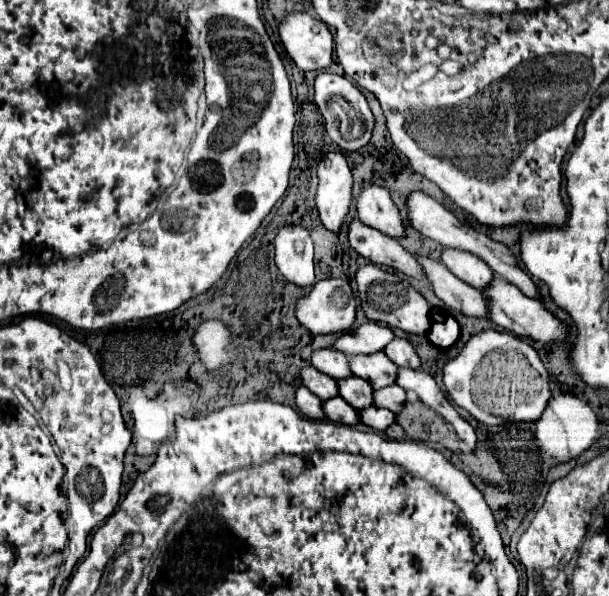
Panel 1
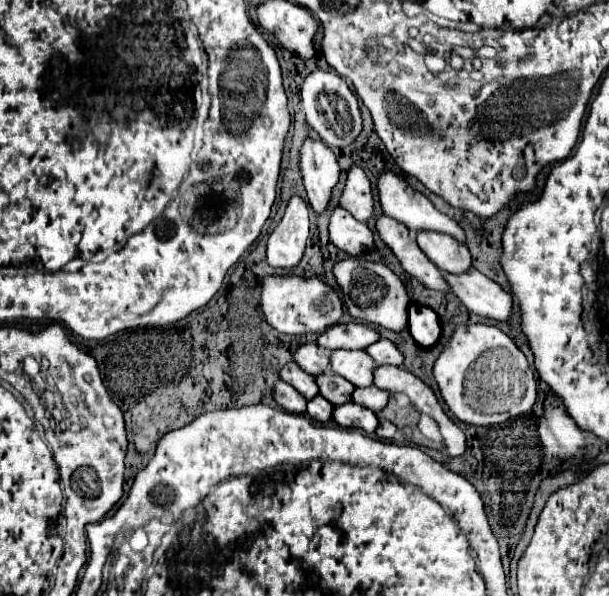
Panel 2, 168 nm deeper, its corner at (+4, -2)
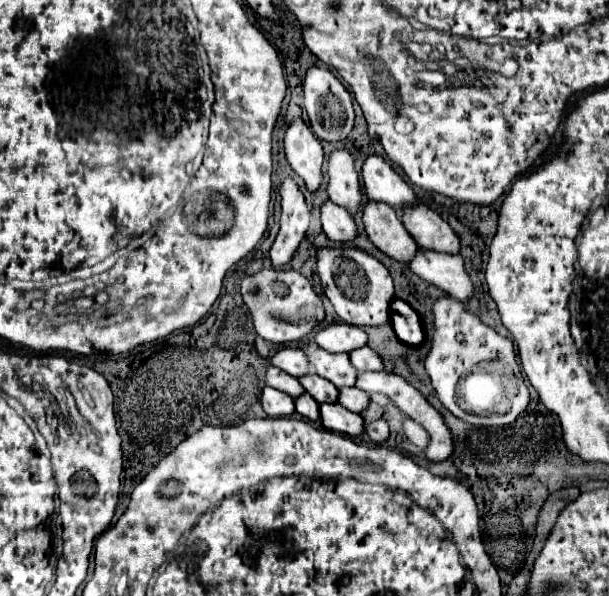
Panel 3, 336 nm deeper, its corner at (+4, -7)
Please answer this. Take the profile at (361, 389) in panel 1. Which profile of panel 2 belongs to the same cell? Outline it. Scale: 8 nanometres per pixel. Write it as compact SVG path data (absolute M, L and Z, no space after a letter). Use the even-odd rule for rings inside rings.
M330 373L318 375L316 377L316 385L320 389L320 395L324 399L328 399L332 405L342 405L342 403L348 403L352 399L354 385L348 383L340 375L330 375Z

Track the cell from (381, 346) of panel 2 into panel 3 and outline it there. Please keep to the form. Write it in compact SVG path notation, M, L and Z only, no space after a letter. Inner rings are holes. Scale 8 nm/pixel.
M364 346L356 352L350 354L350 360L354 364L354 368L358 372L366 372L366 370L384 370L384 360L380 354L376 354L372 348Z

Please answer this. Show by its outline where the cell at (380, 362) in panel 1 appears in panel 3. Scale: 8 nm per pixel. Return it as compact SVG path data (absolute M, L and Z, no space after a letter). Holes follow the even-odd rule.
M322 348L314 350L312 354L308 354L310 358L310 366L312 370L330 380L334 386L338 388L344 388L344 386L356 386L356 368L352 366L348 354L330 354L330 352L324 352Z

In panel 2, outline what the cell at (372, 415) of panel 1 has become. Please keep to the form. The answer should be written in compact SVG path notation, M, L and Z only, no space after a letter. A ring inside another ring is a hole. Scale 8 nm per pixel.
M344 403L344 407L334 407L332 421L346 429L358 429L364 433L374 433L378 427L378 417L374 411L360 407L358 403Z

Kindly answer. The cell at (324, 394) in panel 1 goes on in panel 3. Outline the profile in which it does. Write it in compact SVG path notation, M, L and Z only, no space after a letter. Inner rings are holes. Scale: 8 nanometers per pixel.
M270 366L270 368L266 370L266 384L272 386L272 388L276 388L276 390L282 390L282 392L294 396L294 398L298 398L298 396L302 396L302 394L306 392L306 390L302 388L302 384L298 382L298 378L282 372L282 370L276 368L276 366Z

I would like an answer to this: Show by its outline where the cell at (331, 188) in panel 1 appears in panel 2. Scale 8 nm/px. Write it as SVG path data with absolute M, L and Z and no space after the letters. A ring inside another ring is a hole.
M304 139L300 147L300 163L298 163L304 189L308 193L308 203L316 213L322 213L328 205L332 187L338 183L340 167L328 145L316 139Z

